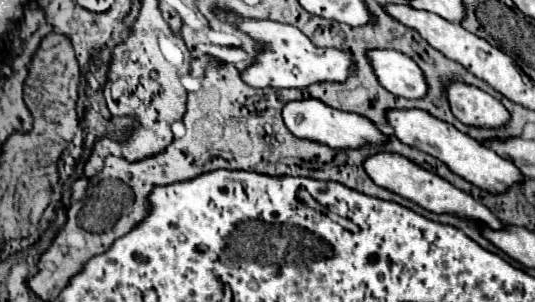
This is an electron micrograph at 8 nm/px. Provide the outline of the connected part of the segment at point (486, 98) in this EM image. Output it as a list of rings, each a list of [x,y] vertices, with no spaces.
[[[454,82],[446,94],[454,116],[466,126],[504,128],[510,120],[510,112],[504,104],[480,88]]]

